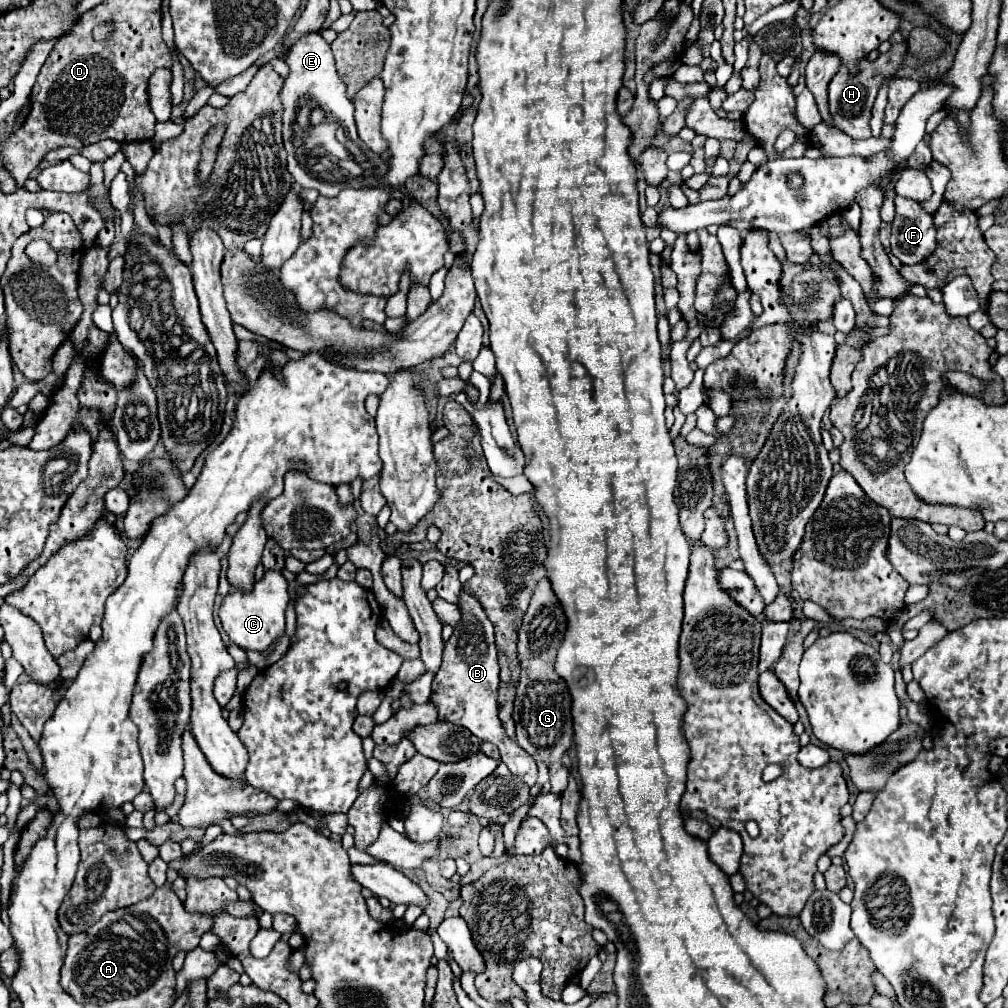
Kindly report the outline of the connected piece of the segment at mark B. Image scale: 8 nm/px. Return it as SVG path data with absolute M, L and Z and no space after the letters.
M462 592L462 602L458 606L462 610L462 620L456 624L454 634L446 642L442 666L432 682L430 702L436 706L440 722L460 724L482 742L492 742L494 746L498 746L502 762L510 768L510 772L520 776L528 786L534 786L538 774L534 758L526 754L526 750L522 750L522 746L518 746L518 742L504 732L504 726L498 718L500 668L496 658L492 622L486 618L480 602L474 596L466 596L466 592Z

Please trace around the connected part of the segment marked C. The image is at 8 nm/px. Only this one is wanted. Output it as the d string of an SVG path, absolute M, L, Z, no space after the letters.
M266 570L264 578L258 580L252 588L252 592L230 592L224 598L224 604L220 606L220 620L234 644L238 644L242 650L254 650L254 652L266 652L280 636L284 636L284 614L288 608L290 596L288 596L288 582L286 578L276 570Z

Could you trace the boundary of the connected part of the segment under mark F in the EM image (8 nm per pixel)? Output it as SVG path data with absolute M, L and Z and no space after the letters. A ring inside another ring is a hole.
M894 198L896 216L892 222L892 252L902 264L914 264L926 258L936 246L932 216L912 198Z

